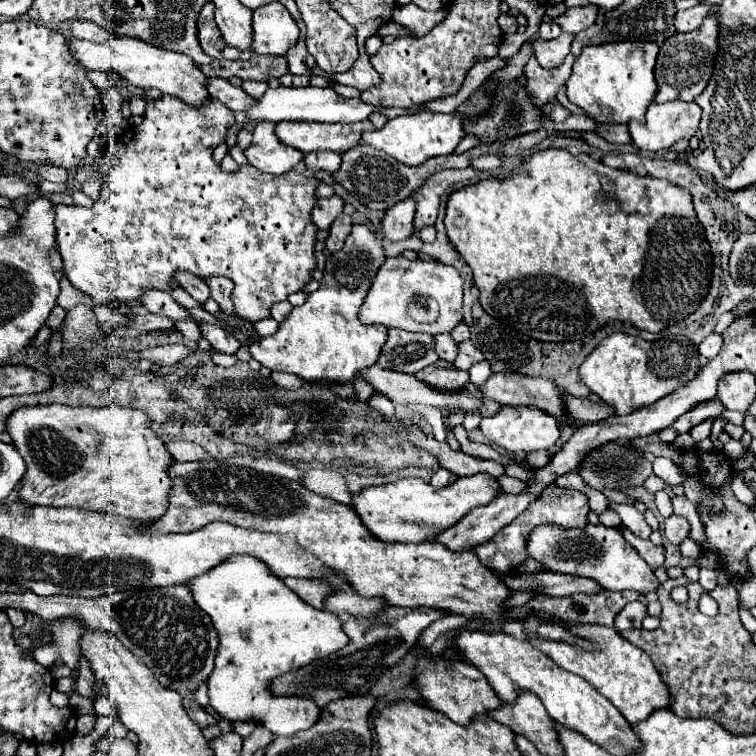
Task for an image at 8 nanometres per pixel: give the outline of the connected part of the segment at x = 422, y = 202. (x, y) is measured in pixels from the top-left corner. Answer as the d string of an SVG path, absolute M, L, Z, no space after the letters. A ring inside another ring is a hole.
M473 168L441 170L437 174L433 174L433 178L429 178L429 182L425 182L425 186L421 186L421 190L415 190L411 194L411 198L417 202L417 210L415 210L415 218L413 218L415 230L421 230L423 226L433 226L435 218L437 218L441 194L445 194L445 190L449 186L457 184L459 180L467 180L475 174L479 174L479 170L473 170Z

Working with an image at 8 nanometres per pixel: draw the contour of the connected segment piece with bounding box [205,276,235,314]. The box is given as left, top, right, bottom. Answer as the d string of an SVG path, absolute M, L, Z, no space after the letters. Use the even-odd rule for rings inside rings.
M223 276L207 278L205 282L211 288L211 298L221 306L221 312L235 314L233 302L231 302L231 294L229 294L229 286L233 286L233 282L229 278L223 278Z

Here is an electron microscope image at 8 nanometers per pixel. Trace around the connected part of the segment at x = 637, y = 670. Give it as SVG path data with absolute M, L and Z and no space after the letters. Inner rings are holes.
M585 624L585 626L573 626L571 630L575 630L575 634L581 634L581 638L595 642L599 646L599 652L589 652L579 646L543 640L543 638L533 638L531 644L539 648L543 654L547 654L563 670L585 678L599 694L603 694L617 706L617 710L627 718L631 726L645 720L649 714L653 714L653 710L671 706L669 686L661 682L661 676L657 674L657 668L653 666L651 658L639 648L635 648L631 642L627 642L615 628Z

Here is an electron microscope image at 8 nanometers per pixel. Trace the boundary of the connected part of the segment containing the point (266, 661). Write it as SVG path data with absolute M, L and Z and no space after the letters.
M235 556L207 574L193 578L189 582L195 602L211 616L213 626L219 634L219 650L215 656L215 668L209 676L209 704L215 712L229 720L253 720L271 730L275 736L293 736L301 730L307 730L321 716L321 706L317 706L311 698L293 698L293 696L275 696L269 690L269 682L287 674L289 670L299 670L301 666L309 666L317 658L327 658L337 650L349 644L349 636L343 630L343 618L331 614L327 610L317 610L305 602L297 594L293 594L281 578L273 576L269 568L251 558L251 556Z

